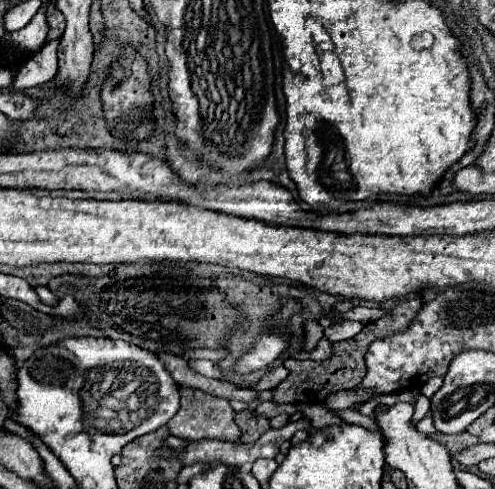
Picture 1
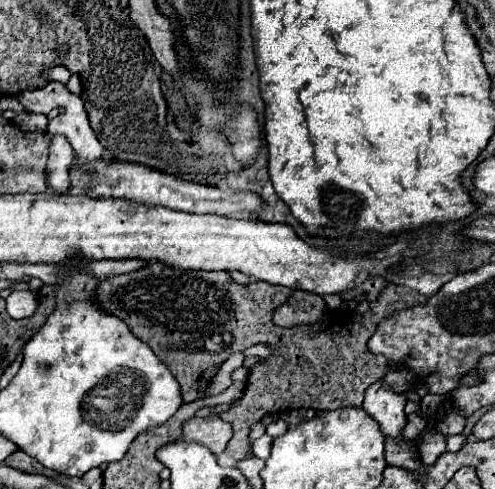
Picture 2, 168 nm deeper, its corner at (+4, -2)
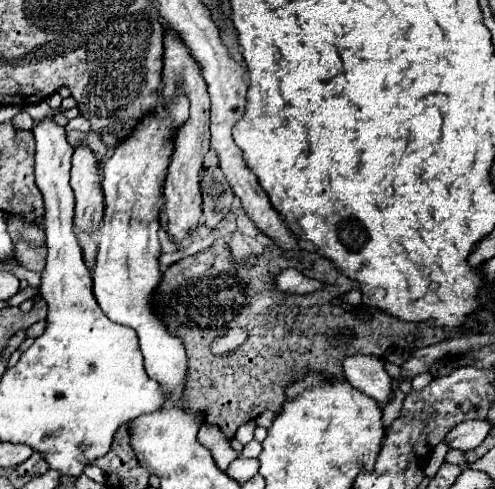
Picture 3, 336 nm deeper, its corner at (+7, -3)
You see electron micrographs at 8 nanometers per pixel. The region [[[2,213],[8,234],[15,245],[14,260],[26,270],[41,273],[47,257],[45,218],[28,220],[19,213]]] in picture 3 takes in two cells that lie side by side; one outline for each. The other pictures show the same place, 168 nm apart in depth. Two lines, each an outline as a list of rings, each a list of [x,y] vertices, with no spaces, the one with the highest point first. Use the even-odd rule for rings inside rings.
[[[2,212],[6,222],[8,234],[14,245],[23,241],[32,248],[46,247],[46,231],[44,217],[39,219],[28,220],[24,215],[13,212]]]
[[[19,241],[15,245],[15,261],[26,270],[41,273],[46,264],[47,247],[32,248],[31,245]]]

